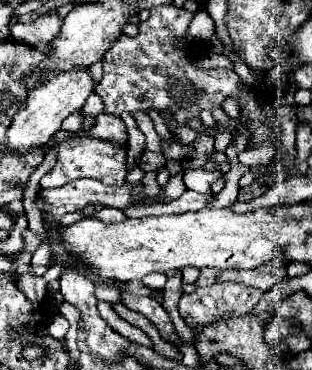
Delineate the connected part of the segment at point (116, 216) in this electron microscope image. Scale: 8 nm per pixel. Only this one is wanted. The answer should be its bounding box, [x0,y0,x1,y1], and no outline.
[94,208,128,222]

